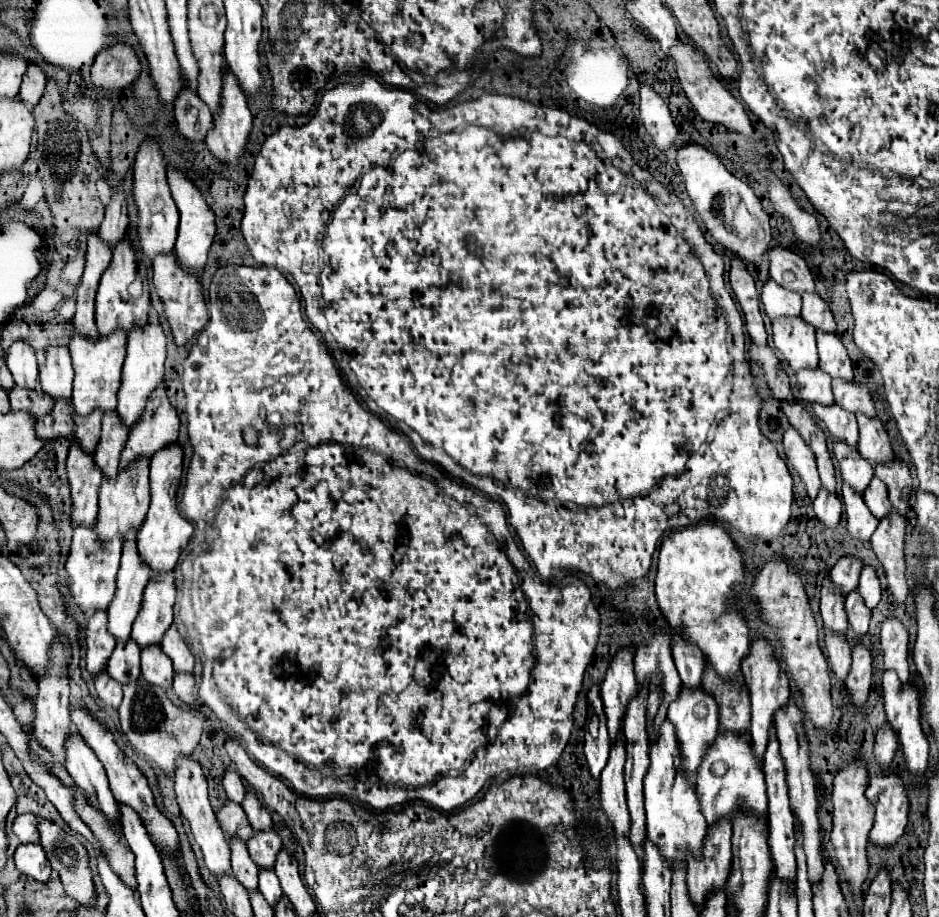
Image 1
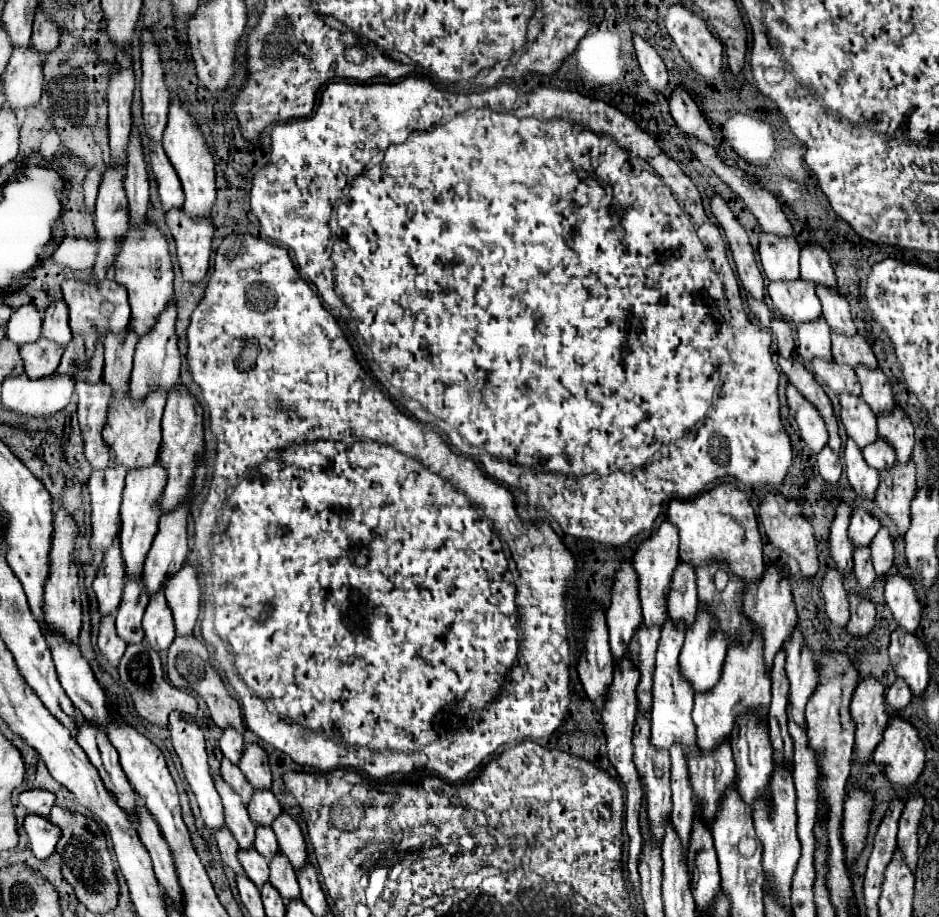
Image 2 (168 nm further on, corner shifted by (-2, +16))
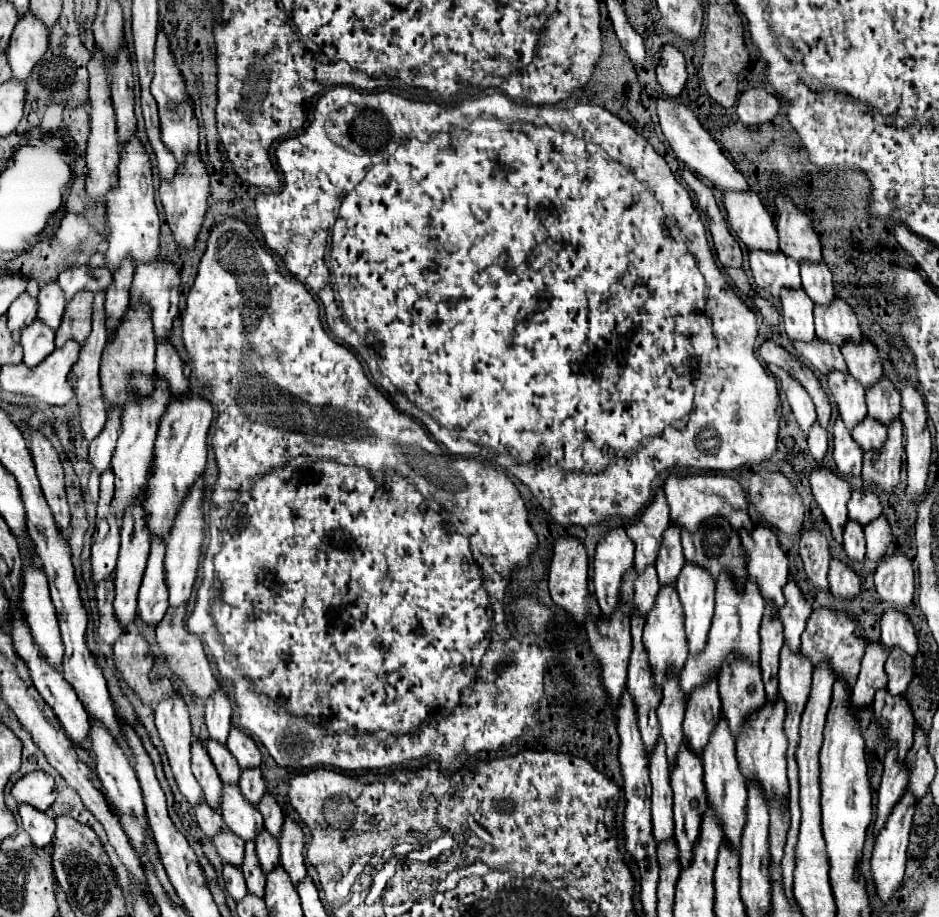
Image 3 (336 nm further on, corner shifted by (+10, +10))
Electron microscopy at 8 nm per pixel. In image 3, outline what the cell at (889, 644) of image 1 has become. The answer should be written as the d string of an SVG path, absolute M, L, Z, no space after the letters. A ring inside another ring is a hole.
M904 554L882 560L874 572L876 592L892 610L906 610L914 598L914 570Z

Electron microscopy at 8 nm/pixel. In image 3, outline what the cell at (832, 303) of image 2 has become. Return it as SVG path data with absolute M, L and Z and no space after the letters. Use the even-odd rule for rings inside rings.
M802 262L800 274L802 274L802 288L814 304L824 306L824 304L830 304L834 300L832 274L824 262L820 262L820 264Z

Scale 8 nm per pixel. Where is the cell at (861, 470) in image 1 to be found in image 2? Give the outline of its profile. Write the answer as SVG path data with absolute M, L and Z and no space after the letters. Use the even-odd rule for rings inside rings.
M854 394L840 396L840 418L844 422L848 436L860 448L876 440L876 432L878 432L876 414L860 396L854 396Z

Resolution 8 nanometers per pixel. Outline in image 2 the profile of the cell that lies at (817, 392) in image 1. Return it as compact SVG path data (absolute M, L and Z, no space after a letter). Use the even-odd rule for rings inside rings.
M824 316L798 326L798 354L802 356L804 362L810 362L816 356L824 360L832 360L830 328Z

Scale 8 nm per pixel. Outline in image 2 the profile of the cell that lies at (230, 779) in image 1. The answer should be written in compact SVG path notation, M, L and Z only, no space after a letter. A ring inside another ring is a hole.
M224 728L222 738L220 738L220 748L222 748L222 754L226 758L230 758L234 764L238 764L242 750L244 750L242 734L236 728Z

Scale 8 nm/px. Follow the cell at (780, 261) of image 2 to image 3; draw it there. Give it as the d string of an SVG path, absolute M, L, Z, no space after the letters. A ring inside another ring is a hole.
M724 192L724 206L728 212L730 228L748 250L760 250L768 254L780 252L776 226L756 192Z

